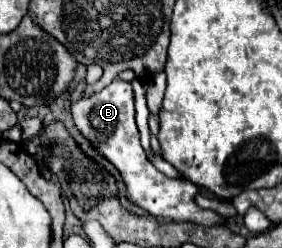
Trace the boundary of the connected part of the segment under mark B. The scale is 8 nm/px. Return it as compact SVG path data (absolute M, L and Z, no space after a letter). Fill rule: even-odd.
M113 80L109 86L105 86L101 92L95 92L91 96L81 98L71 106L75 126L81 130L81 134L93 142L99 152L109 158L117 170L121 172L125 184L127 184L127 196L137 206L145 208L153 216L167 216L175 222L197 222L203 226L211 226L217 222L223 222L223 218L213 210L201 210L193 198L197 194L197 186L189 180L175 180L161 174L145 156L141 142L139 142L139 130L135 124L135 108L133 108L133 90L129 82Z

